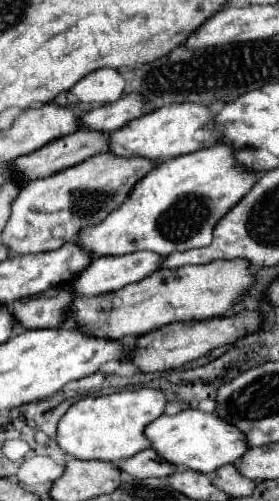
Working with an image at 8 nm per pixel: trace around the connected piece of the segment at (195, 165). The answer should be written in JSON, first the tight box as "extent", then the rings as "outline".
{"extent":[77,144,257,256],"outline":[[[215,144],[191,154],[161,162],[149,176],[133,188],[121,208],[101,226],[91,226],[79,234],[77,244],[93,256],[115,256],[137,250],[151,250],[161,256],[209,246],[217,222],[251,190],[257,182],[253,170],[245,170],[227,144]]]}

